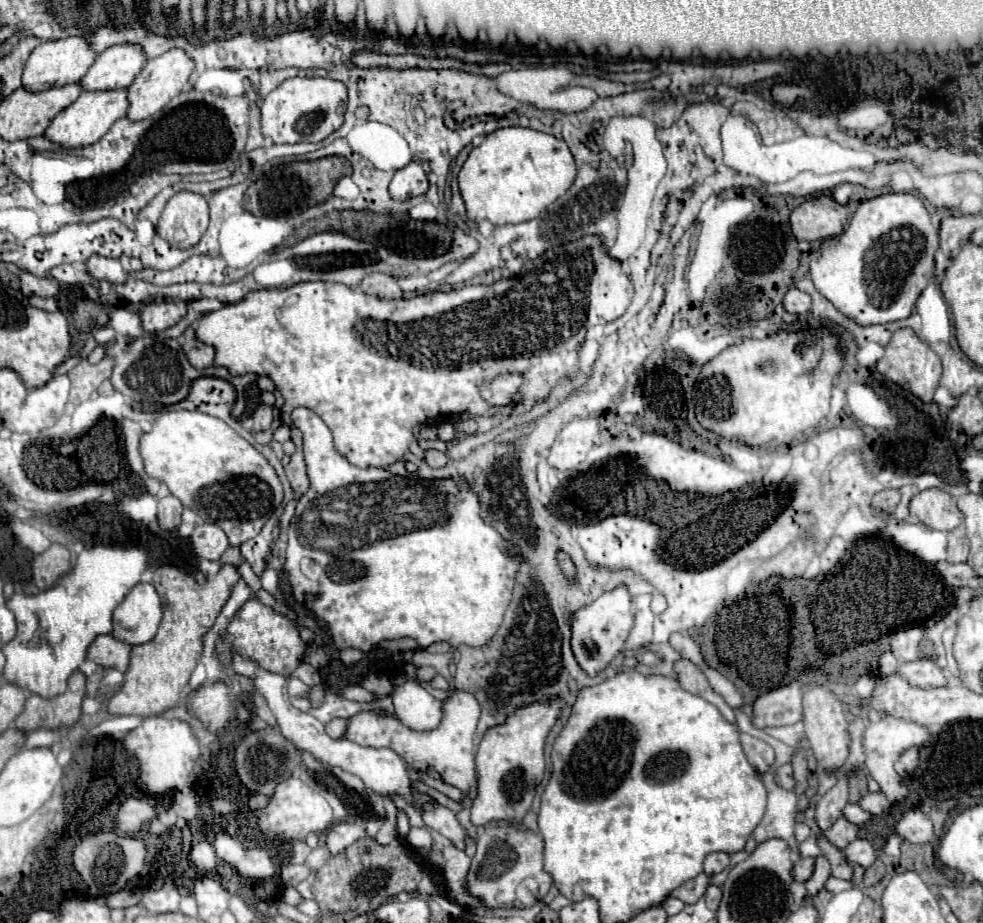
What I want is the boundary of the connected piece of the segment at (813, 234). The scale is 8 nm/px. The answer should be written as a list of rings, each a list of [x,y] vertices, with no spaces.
[[[817,196],[817,198],[809,198],[805,200],[801,206],[797,206],[791,212],[791,230],[795,234],[797,240],[823,240],[823,238],[831,238],[843,232],[847,222],[847,206],[835,202],[831,196]]]

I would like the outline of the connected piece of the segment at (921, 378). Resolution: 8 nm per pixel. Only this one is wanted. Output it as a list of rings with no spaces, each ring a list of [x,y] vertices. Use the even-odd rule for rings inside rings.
[[[903,328],[897,330],[889,340],[889,344],[885,346],[885,356],[877,362],[877,370],[885,378],[899,384],[901,388],[919,396],[923,402],[931,402],[935,388],[939,386],[939,378],[943,376],[943,360],[939,360],[939,356],[931,350],[931,346],[921,342],[911,328]]]

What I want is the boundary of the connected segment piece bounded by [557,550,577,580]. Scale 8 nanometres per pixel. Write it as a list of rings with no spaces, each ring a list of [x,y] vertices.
[[[559,550],[559,552],[557,552],[557,560],[559,560],[559,566],[561,566],[561,570],[563,570],[565,578],[567,578],[567,580],[573,580],[573,578],[575,578],[575,574],[577,574],[573,560],[571,560],[563,550]]]

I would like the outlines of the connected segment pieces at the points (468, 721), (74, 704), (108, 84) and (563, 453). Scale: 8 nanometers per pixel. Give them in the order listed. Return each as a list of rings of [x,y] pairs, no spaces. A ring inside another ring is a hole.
[[[451,690],[449,696],[443,700],[443,718],[435,730],[427,732],[415,732],[415,736],[409,736],[409,728],[405,728],[399,720],[395,720],[393,714],[381,710],[363,710],[347,722],[345,738],[369,748],[391,748],[395,750],[413,770],[427,772],[429,766],[439,772],[441,780],[469,792],[477,784],[477,772],[475,772],[475,728],[479,722],[479,702],[471,692],[463,690]]]
[[[77,670],[69,678],[69,688],[65,694],[55,698],[39,698],[39,694],[31,694],[25,702],[25,710],[15,720],[19,730],[37,730],[41,726],[57,728],[65,724],[73,724],[81,716],[81,700],[85,696],[87,676]]]
[[[115,44],[97,56],[89,72],[81,78],[85,90],[127,88],[143,70],[147,54],[141,44]]]
[[[575,418],[557,436],[549,452],[549,464],[559,470],[569,470],[579,466],[589,450],[595,446],[595,436],[599,432],[597,418]]]

